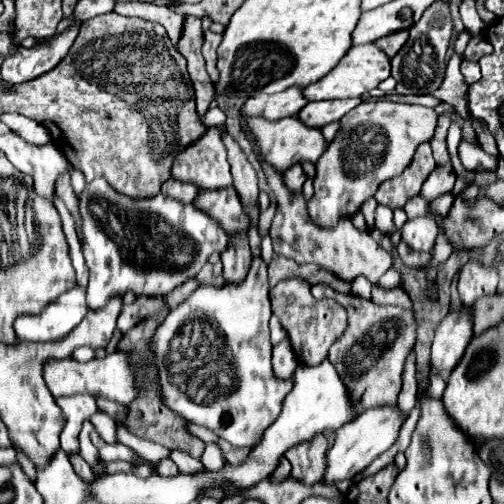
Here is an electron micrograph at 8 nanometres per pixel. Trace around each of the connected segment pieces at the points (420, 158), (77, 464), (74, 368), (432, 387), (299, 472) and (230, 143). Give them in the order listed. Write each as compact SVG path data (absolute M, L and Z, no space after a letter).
M424 141L424 145L418 145L408 169L404 169L402 175L392 177L378 187L374 195L376 201L390 209L404 207L412 197L420 193L422 183L428 179L428 173L432 173L434 167L436 163L430 149L430 141Z
M74 453L74 455L70 455L70 461L72 461L72 465L74 465L74 469L76 469L76 473L80 473L84 479L92 479L92 469L90 469L90 465L78 455L78 453Z
M112 353L102 359L92 359L86 363L74 359L52 359L44 361L44 381L50 387L54 397L60 395L78 395L88 393L94 397L106 397L118 401L120 405L128 405L136 395L136 379L128 367L128 359L124 353Z
M430 374L429 380L429 395L434 398L441 398L446 388L446 381L441 376L432 374Z
M316 435L312 441L302 441L300 445L288 449L286 459L292 463L290 475L306 485L320 483L326 467L324 453L328 447L330 447L328 439L324 435Z
M224 133L224 145L228 149L228 163L234 175L234 189L238 191L242 205L258 207L258 181L252 165L246 161L242 149L228 133Z

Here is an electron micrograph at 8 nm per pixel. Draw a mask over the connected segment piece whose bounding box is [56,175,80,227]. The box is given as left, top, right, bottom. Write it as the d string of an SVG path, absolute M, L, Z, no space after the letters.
M64 175L62 179L58 179L56 195L66 203L68 211L74 215L76 227L80 227L80 213L76 213L76 193L74 193L74 191L72 191L72 187L70 187L70 175Z

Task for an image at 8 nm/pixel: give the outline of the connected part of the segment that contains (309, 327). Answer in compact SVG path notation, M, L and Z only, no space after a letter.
M300 277L284 279L274 289L270 289L272 299L272 313L280 319L282 327L290 335L292 349L300 363L306 365L318 365L328 357L328 349L334 345L334 341L340 339L340 333L344 333L348 325L348 313L346 309L340 309L333 299L314 299L310 295L310 283Z

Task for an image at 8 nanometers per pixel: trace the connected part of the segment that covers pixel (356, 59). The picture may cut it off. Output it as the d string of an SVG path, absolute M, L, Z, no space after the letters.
M368 43L368 45L358 45L358 47L348 49L348 53L340 59L340 65L336 65L336 69L332 69L332 73L328 73L320 81L308 85L306 89L302 89L302 93L308 101L362 97L364 93L376 89L386 77L390 77L390 59L384 53L380 53L380 49L374 43Z

